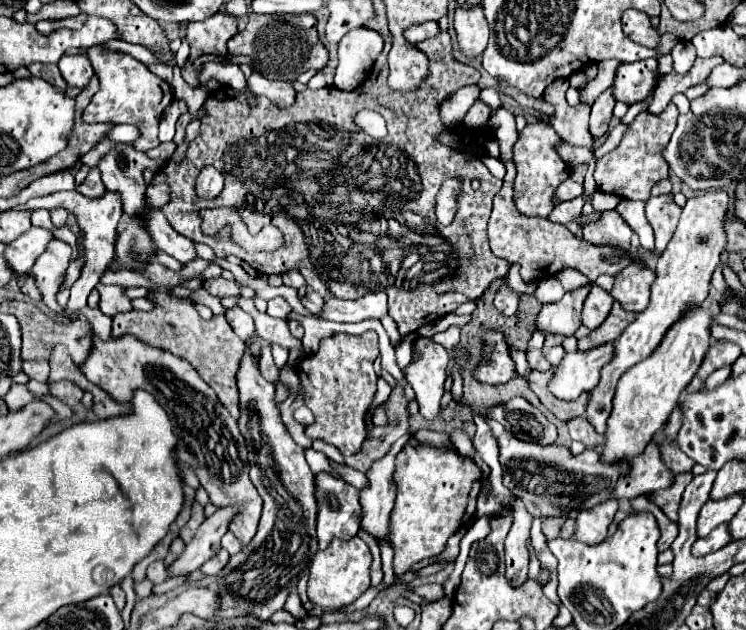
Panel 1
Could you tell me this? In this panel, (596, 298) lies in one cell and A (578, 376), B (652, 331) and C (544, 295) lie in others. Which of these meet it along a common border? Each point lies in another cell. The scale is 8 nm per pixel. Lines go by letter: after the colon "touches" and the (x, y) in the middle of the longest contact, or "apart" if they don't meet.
A: apart
B: apart
C: apart

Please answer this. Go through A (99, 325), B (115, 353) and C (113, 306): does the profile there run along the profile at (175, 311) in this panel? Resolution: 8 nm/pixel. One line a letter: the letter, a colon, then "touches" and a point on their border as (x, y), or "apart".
A: touches (111, 327)
B: touches (169, 353)
C: touches (122, 312)

